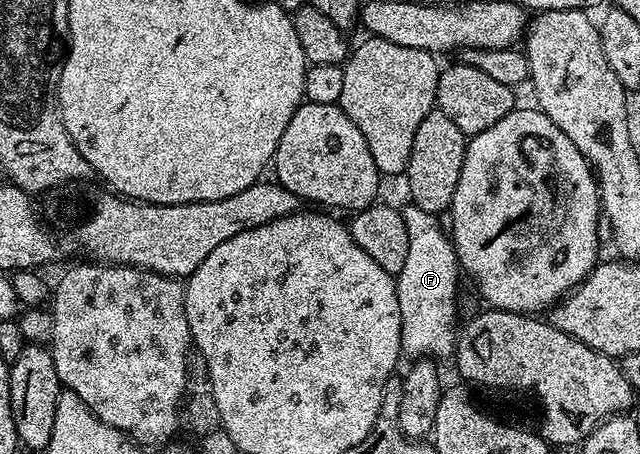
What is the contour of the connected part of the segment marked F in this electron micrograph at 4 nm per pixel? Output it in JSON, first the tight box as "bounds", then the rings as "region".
{"bounds":[396,205,458,361],"region":[[[413,205],[401,208],[408,229],[408,258],[396,276],[400,301],[402,350],[410,357],[429,357],[435,361],[449,360],[456,350],[458,319],[458,254],[453,238],[443,220]]]}

